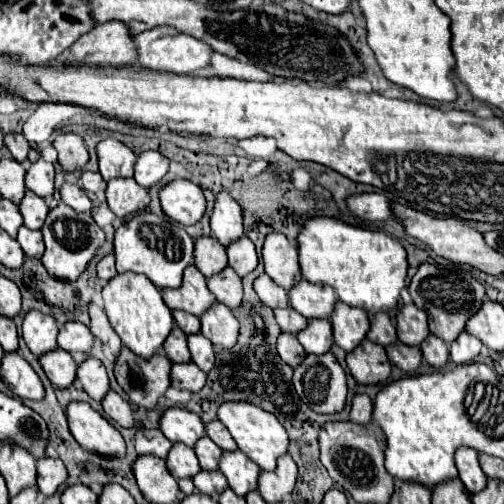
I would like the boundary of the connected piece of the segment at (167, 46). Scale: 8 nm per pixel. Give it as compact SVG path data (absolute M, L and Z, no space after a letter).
M159 26L159 28L153 28L153 30L145 30L141 34L135 34L133 42L137 46L137 60L141 62L141 66L145 66L149 70L185 74L185 72L195 72L195 70L209 66L211 46L207 46L205 42L201 42L193 36L181 34L181 32L177 32L175 28L169 28L169 26Z

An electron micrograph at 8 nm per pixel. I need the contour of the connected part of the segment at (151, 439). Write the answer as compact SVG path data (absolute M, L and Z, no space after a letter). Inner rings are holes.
M139 428L137 436L135 436L135 450L139 456L143 454L151 454L157 458L167 458L169 450L171 450L171 442L161 434L161 430L147 430L147 428Z

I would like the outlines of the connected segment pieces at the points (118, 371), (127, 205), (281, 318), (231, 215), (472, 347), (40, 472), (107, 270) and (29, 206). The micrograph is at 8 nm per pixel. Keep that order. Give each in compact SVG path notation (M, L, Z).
M123 348L115 362L115 378L133 404L153 410L171 386L171 366L173 362L169 362L165 354L143 360L129 348Z
M113 178L107 182L107 204L117 218L131 218L149 206L149 192L133 178Z
M293 308L275 310L275 318L277 318L277 324L281 326L281 332L299 334L307 326L307 320L301 314L297 314Z
M225 192L217 196L215 210L211 214L211 230L215 238L223 244L229 246L231 242L239 240L243 236L243 214L239 204Z
M463 332L453 344L451 344L451 360L455 362L455 364L469 364L469 362L473 362L477 356L479 356L479 352L481 352L481 342L477 340L477 338L473 338L473 336L469 336L467 332Z
M41 458L37 462L37 486L45 496L53 496L57 488L67 480L65 464L57 458Z
M107 254L105 258L101 258L101 260L99 260L99 264L97 264L97 274L99 274L99 278L101 278L103 282L109 282L111 278L115 278L115 276L117 276L113 254Z
M27 190L25 198L19 204L19 210L21 210L23 218L25 218L25 226L31 228L31 230L39 230L45 224L45 218L49 214L49 208L43 202L43 198L39 198L37 194L33 194L29 190Z

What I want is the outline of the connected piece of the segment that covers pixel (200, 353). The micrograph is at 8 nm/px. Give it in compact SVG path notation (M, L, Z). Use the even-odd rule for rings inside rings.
M193 334L193 336L189 336L189 350L191 350L193 362L195 362L203 372L213 370L213 366L215 366L213 344L211 344L203 334Z

